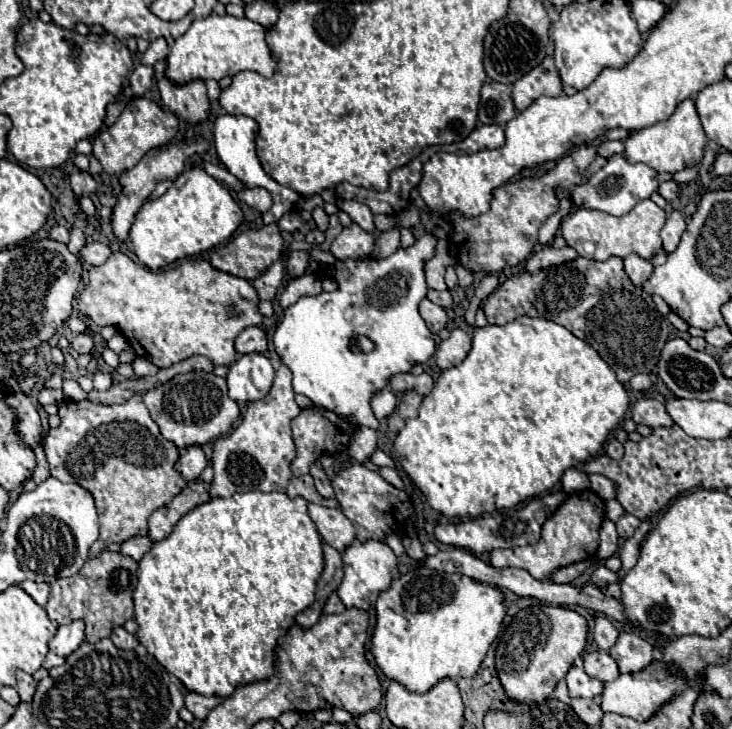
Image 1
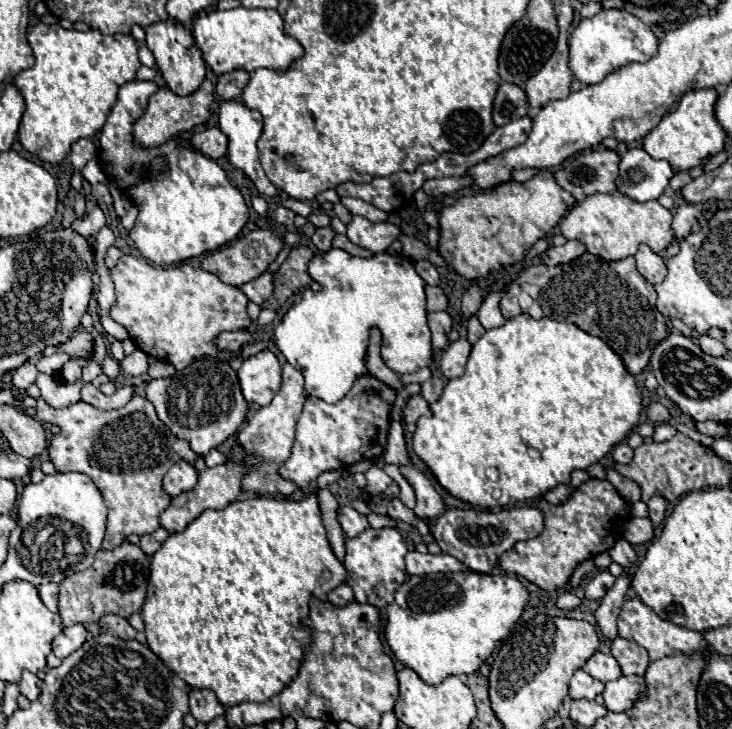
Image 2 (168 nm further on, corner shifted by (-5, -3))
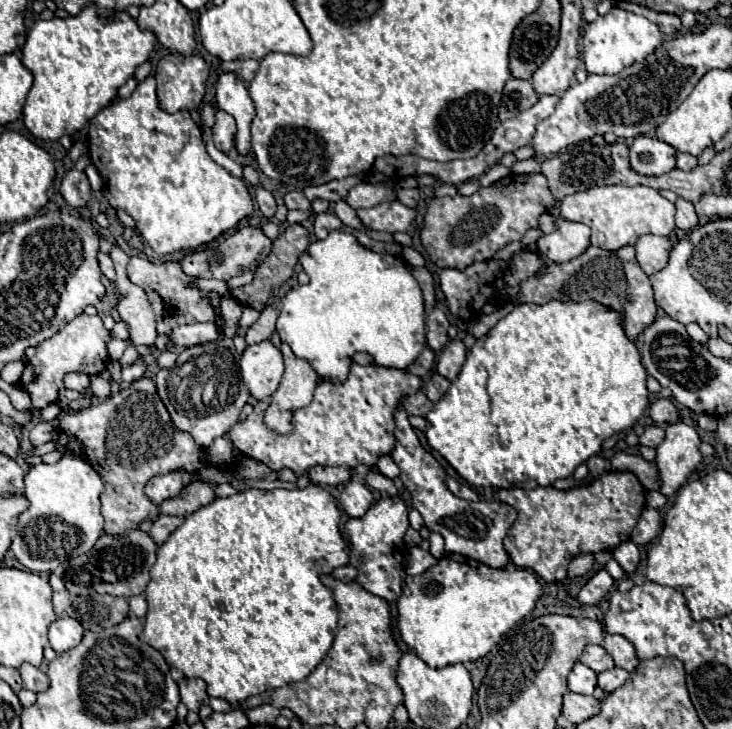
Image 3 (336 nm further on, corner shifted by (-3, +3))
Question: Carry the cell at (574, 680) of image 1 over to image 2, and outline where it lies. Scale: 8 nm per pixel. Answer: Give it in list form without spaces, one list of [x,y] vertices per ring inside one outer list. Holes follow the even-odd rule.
[[[576,670],[572,680],[570,680],[570,698],[584,698],[584,700],[594,700],[598,694],[602,694],[604,684],[584,670]]]

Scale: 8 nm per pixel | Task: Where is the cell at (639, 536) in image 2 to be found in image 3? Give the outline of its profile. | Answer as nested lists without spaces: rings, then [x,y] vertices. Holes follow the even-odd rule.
[[[644,508],[638,518],[638,524],[630,534],[630,540],[634,540],[634,544],[648,544],[658,536],[660,528],[662,528],[660,514],[654,508]]]

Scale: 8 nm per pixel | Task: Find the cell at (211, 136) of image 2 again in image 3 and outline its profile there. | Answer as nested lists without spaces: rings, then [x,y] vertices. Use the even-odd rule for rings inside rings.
[[[216,110],[216,124],[212,126],[212,140],[218,150],[228,152],[234,146],[236,124],[234,118],[222,110]]]

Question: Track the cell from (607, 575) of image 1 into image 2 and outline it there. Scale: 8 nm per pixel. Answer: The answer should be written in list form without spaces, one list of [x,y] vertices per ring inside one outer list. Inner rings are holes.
[[[608,570],[598,572],[586,586],[586,600],[600,600],[614,584],[614,576]]]

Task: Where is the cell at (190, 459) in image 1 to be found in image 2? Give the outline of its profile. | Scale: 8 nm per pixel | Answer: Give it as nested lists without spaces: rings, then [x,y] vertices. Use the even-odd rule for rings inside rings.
[[[180,460],[164,476],[162,488],[164,488],[164,492],[168,496],[174,498],[174,496],[178,496],[182,492],[192,490],[196,486],[196,482],[198,482],[198,472],[194,470],[194,466],[188,464],[188,462],[184,462],[184,460]]]

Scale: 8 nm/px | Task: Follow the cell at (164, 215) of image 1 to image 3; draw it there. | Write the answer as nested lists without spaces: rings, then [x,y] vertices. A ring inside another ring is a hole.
[[[148,76],[146,80],[142,80],[138,84],[138,88],[132,92],[130,98],[120,98],[116,102],[112,102],[110,106],[106,106],[98,116],[94,116],[94,120],[90,120],[90,126],[88,126],[88,154],[90,154],[90,160],[92,164],[96,166],[96,170],[100,172],[102,180],[104,180],[104,196],[108,198],[108,202],[114,206],[114,208],[122,208],[126,210],[134,222],[136,222],[136,230],[138,234],[144,238],[144,242],[160,256],[164,254],[174,254],[174,252],[180,252],[180,250],[192,250],[192,248],[198,248],[202,244],[208,244],[212,242],[214,238],[218,238],[222,232],[234,228],[242,218],[246,218],[252,210],[254,210],[254,204],[252,204],[252,198],[250,198],[250,192],[244,184],[244,180],[240,178],[234,178],[230,176],[222,166],[218,166],[206,152],[206,146],[202,142],[202,132],[200,128],[196,126],[196,122],[192,120],[190,112],[176,112],[176,114],[166,114],[160,110],[158,106],[158,98],[156,98],[156,82],[154,82],[154,76]]]

